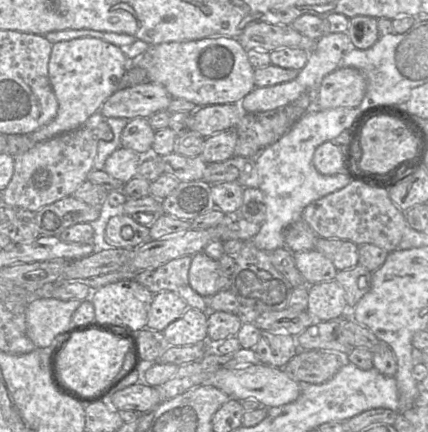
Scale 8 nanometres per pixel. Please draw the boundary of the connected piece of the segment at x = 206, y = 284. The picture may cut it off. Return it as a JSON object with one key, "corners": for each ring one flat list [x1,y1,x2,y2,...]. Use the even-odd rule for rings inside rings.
{"corners":[[203,251,192,256,189,283,199,295,209,298,218,292,220,276,219,261,208,257]]}

